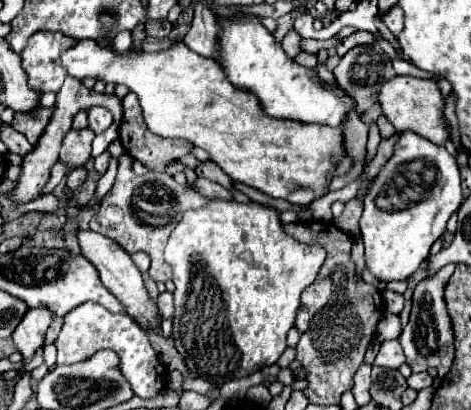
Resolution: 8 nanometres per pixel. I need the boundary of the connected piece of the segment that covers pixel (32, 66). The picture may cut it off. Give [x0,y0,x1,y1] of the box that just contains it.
[20,31,78,91]

